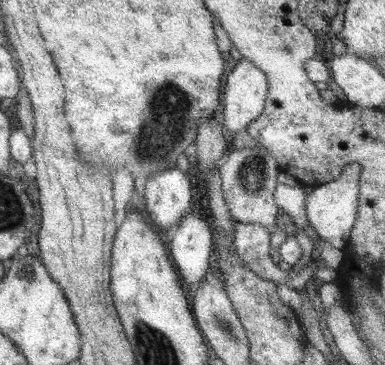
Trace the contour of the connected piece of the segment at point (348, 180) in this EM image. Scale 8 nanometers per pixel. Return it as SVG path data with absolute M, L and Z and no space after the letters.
M348 163L338 179L313 187L305 203L308 223L316 229L322 240L341 250L347 245L357 219L360 173L361 165Z

